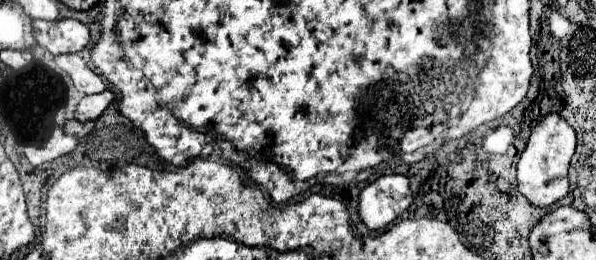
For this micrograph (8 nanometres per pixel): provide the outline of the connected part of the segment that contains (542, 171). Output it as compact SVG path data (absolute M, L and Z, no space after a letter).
M546 115L530 135L530 141L518 161L518 191L534 207L550 207L568 195L568 165L576 149L574 129L558 115Z

